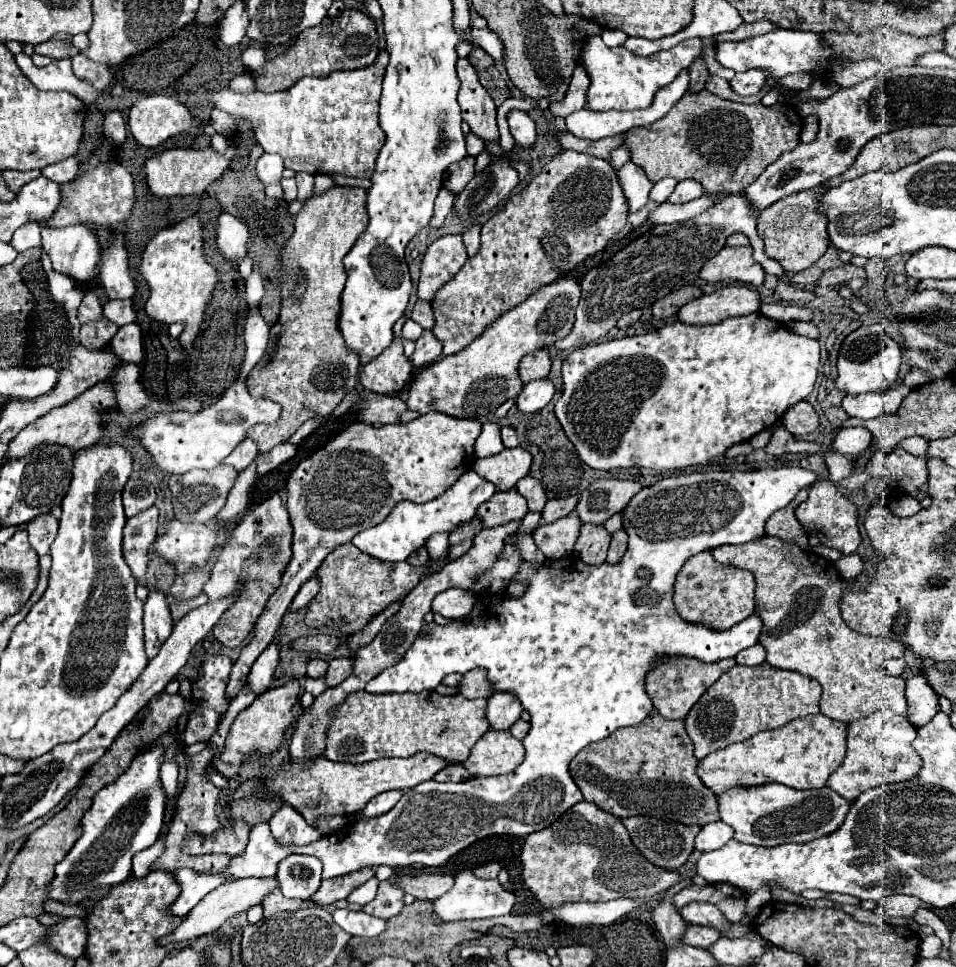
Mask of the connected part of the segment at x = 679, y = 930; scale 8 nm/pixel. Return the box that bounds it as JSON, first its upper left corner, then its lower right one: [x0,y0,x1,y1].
[653,900,685,942]

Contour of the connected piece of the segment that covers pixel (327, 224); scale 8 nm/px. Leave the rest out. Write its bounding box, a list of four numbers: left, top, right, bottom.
[247,186,369,454]

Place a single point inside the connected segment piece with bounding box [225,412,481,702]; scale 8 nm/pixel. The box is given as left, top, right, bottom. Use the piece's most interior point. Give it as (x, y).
(352, 483)

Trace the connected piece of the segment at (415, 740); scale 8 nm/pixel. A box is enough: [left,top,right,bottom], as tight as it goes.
[323,690,489,764]

